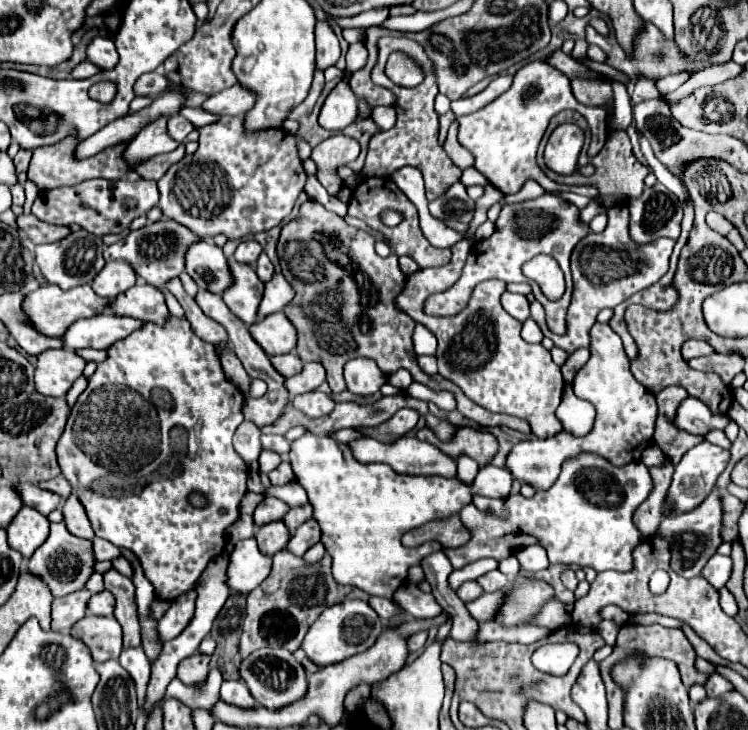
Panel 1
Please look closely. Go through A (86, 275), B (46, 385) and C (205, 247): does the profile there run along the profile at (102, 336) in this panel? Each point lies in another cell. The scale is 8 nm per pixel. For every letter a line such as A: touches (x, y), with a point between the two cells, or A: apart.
A: apart
B: touches (69, 349)
C: apart

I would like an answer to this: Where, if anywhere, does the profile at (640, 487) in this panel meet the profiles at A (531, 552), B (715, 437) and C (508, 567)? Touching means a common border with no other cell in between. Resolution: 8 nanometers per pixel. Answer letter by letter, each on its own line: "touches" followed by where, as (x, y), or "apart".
A: touches (545, 552)
B: apart
C: touches (505, 558)

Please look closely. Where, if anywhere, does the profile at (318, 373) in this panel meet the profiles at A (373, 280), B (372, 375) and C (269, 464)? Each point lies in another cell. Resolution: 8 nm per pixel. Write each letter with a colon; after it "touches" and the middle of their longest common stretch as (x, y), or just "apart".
A: touches (320, 364)
B: apart
C: apart

